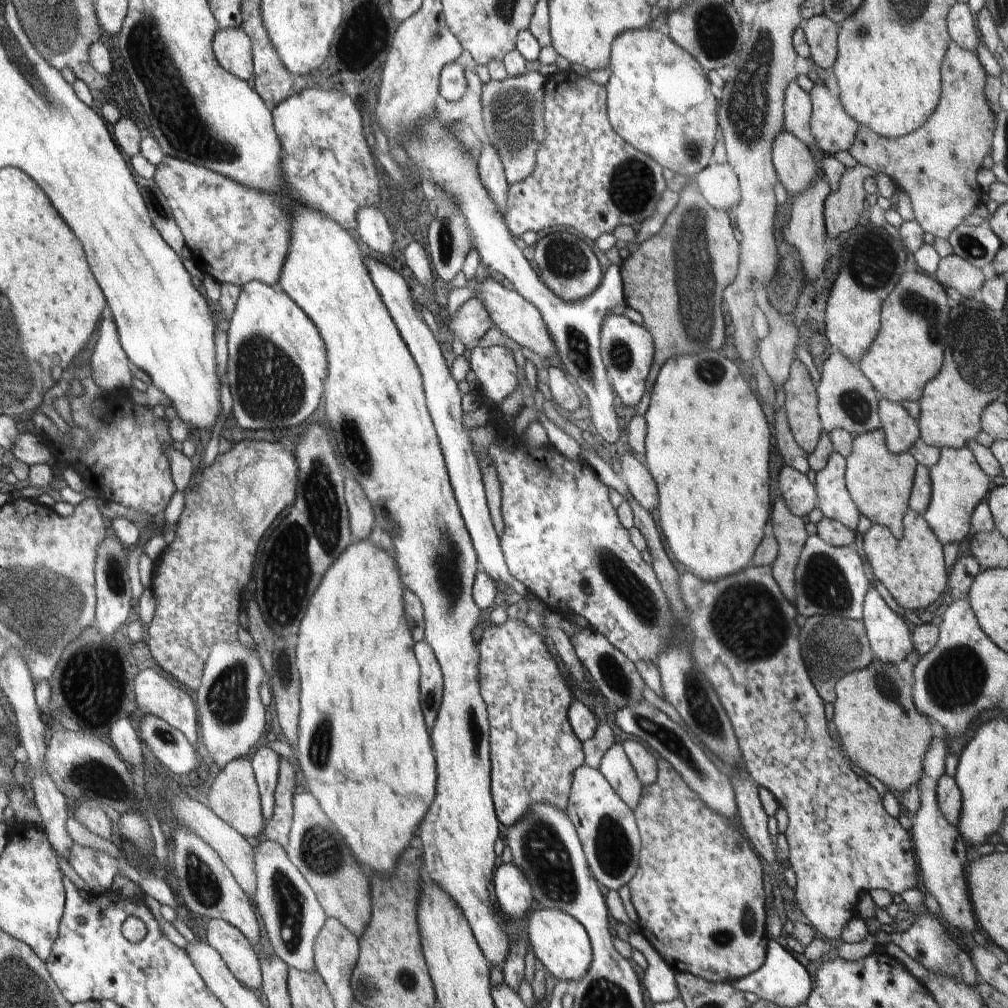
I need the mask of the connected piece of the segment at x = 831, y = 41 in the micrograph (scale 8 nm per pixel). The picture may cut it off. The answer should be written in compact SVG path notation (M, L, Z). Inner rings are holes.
M825 14L801 20L799 28L805 32L805 42L811 50L811 60L827 70L837 58L837 32L839 24L831 22Z

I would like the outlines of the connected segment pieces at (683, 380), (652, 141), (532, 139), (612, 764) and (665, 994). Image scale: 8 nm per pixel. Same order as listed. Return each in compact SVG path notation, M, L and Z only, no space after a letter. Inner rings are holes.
M705 350L701 352L701 356L693 354L693 356L673 356L669 360L665 360L665 364L661 366L655 384L651 388L651 398L649 398L649 408L643 416L645 420L645 454L643 454L643 466L649 470L653 482L657 484L657 492L659 492L659 526L661 532L665 536L665 542L669 546L669 550L673 552L673 556L687 568L687 572L693 572L693 576L697 576L699 580L705 582L713 582L725 576L731 576L735 572L741 572L745 568L751 566L751 558L755 548L761 544L763 540L763 526L769 522L769 474L767 474L767 464L769 464L769 430L767 430L767 422L765 416L755 400L755 396L751 394L747 382L743 380L743 368L735 366L731 360L723 358L719 352L713 350Z
M651 26L641 30L625 30L617 34L611 42L609 80L607 90L607 118L613 132L625 140L629 146L653 158L663 170L671 170L679 176L691 178L713 164L711 152L717 130L717 102L709 92L707 76L701 64L689 56L681 46L677 46L667 34L653 30Z
M525 72L517 78L505 78L503 82L487 82L481 88L481 116L487 132L487 142L497 152L497 158L505 170L507 186L527 180L535 170L535 156L547 136L543 120L543 96L547 78L541 72Z
M613 744L603 754L597 770L609 782L613 792L617 792L617 796L629 806L629 810L635 812L635 808L639 806L639 800L641 800L643 784L639 782L633 766L629 764L629 760L627 760L627 756L623 752L623 746Z
M641 932L629 934L629 942L645 956L647 970L643 976L643 986L653 1004L669 1004L679 998L679 990L675 984L675 970L663 962L659 952L653 948L653 940L647 940Z

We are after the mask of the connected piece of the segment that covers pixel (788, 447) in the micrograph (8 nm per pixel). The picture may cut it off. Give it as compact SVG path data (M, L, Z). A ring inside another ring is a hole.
M785 406L775 410L775 442L777 442L779 454L785 462L785 466L791 466L791 468L795 468L797 472L801 472L805 476L807 470L809 470L807 454L793 440L793 434L791 434L789 422L787 422Z

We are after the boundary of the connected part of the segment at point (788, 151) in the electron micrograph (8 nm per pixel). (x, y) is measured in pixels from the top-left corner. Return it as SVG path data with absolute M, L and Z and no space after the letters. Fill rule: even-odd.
M781 132L773 142L773 170L777 182L789 196L799 196L817 176L817 166L807 146L789 132Z

